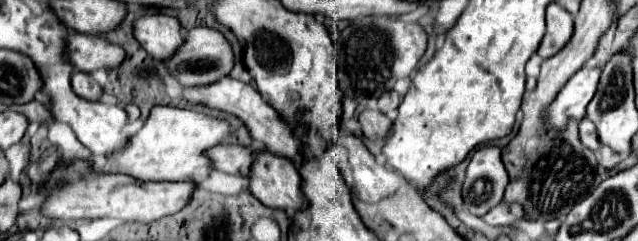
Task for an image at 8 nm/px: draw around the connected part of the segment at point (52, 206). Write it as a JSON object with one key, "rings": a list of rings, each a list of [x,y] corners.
{"rings":[[[75,161],[67,169],[63,165],[57,165],[53,173],[49,175],[53,181],[57,181],[57,189],[53,189],[45,203],[43,203],[43,215],[49,219],[99,219],[99,217],[115,217],[123,221],[141,221],[151,223],[165,215],[173,215],[181,211],[193,191],[195,183],[155,183],[155,181],[137,181],[129,175],[113,175],[113,173],[97,173],[91,169],[89,161]]]}

